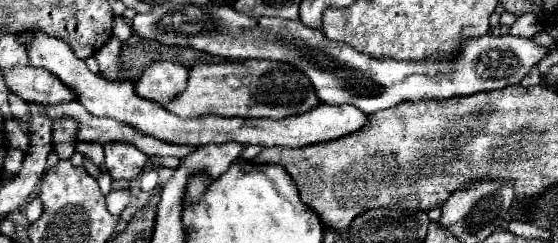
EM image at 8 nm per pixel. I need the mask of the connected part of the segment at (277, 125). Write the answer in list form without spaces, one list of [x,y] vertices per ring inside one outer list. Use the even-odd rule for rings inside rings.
[[[42,30],[28,32],[30,44],[28,56],[30,66],[44,68],[58,76],[68,88],[72,88],[78,94],[78,102],[94,116],[106,116],[120,122],[128,122],[134,128],[138,128],[142,134],[152,134],[164,142],[172,144],[190,144],[190,146],[204,146],[204,144],[224,144],[224,142],[240,142],[240,144],[258,144],[258,146],[284,146],[284,148],[300,148],[320,142],[330,142],[348,134],[354,134],[362,130],[368,124],[368,114],[364,114],[356,106],[328,106],[320,104],[316,110],[310,110],[300,116],[288,116],[282,120],[270,120],[270,118],[226,118],[226,116],[198,116],[198,118],[180,118],[170,114],[166,108],[162,108],[156,102],[148,102],[144,98],[138,98],[134,92],[134,84],[130,80],[124,82],[108,82],[106,78],[100,78],[100,74],[92,74],[84,60],[78,60],[74,52],[56,36],[50,36]]]

